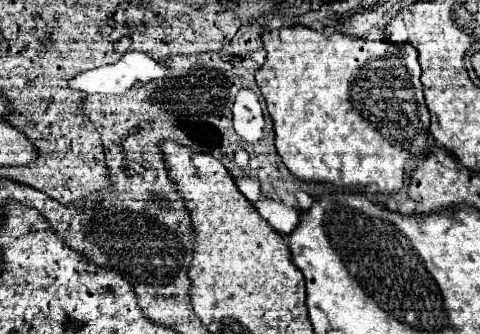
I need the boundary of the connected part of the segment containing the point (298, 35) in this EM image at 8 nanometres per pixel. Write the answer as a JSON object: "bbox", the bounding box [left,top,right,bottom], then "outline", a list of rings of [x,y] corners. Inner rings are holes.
{"bbox":[255,26,429,194],"outline":[[[283,26],[279,30],[265,28],[261,34],[261,40],[267,50],[265,64],[255,72],[257,86],[261,88],[267,110],[273,120],[273,130],[275,130],[275,148],[285,166],[291,170],[301,180],[313,180],[313,182],[329,182],[333,186],[369,186],[377,184],[379,192],[383,194],[393,194],[403,186],[403,174],[405,174],[405,164],[413,162],[417,158],[417,152],[427,150],[427,136],[429,136],[429,110],[425,106],[423,98],[423,84],[419,82],[421,76],[421,66],[417,60],[417,50],[411,44],[393,44],[389,40],[363,40],[363,38],[353,38],[337,32],[335,28],[323,28],[323,30],[313,30],[307,26]]]}

